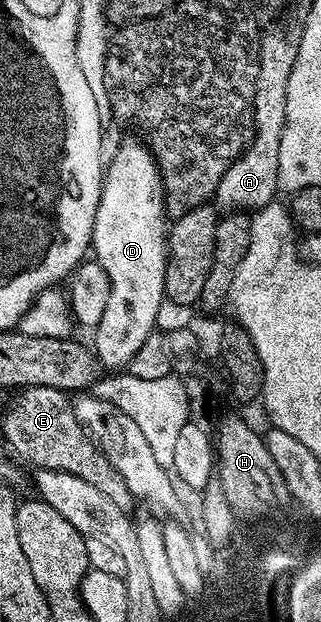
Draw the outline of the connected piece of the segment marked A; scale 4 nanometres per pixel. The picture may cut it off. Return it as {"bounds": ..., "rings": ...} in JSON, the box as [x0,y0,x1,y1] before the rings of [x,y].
{"bounds":[213,27,297,213],"rings":[[[279,27],[273,28],[272,31],[265,32],[260,39],[258,36],[257,45],[258,41],[259,59],[257,55],[255,96],[251,98],[251,109],[253,112],[253,134],[251,136],[251,141],[248,143],[242,155],[238,155],[233,161],[233,165],[229,165],[229,169],[225,169],[221,181],[215,186],[213,196],[214,202],[227,213],[254,213],[271,200],[274,200],[277,195],[275,191],[278,192],[280,190],[279,178],[277,177],[277,149],[279,148],[279,141],[281,139],[281,133],[283,132],[283,110],[285,109],[285,97],[287,96],[287,78],[295,64],[297,47],[294,42],[290,43],[290,41],[287,40],[286,33]]]}

